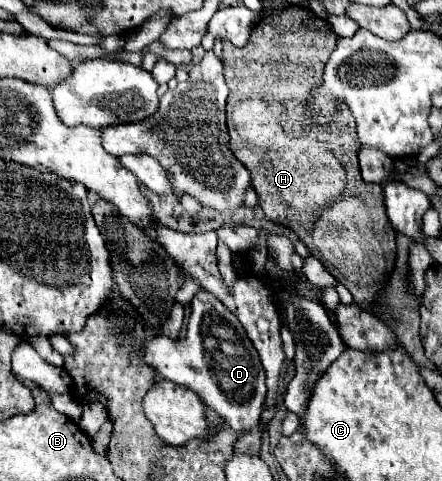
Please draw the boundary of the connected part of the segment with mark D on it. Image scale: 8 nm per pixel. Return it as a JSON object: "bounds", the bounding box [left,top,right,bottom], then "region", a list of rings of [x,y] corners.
{"bounds":[145,290,267,456],"region":[[[199,290],[191,300],[187,336],[179,342],[159,336],[149,348],[145,348],[145,362],[149,362],[163,378],[191,388],[207,408],[219,414],[227,428],[239,434],[233,444],[235,454],[259,456],[263,442],[261,412],[267,392],[265,370],[237,316],[229,312],[221,300]]]}

